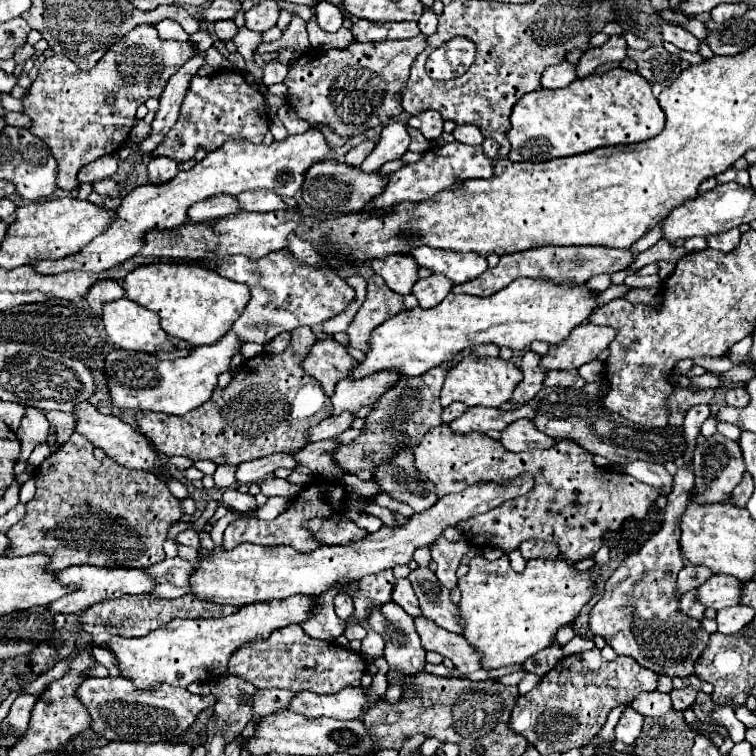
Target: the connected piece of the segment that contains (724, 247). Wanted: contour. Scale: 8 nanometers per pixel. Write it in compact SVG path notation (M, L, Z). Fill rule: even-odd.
M732 228L728 232L722 232L722 234L712 234L708 236L708 246L714 248L714 250L720 250L720 252L732 252L740 242L740 230Z

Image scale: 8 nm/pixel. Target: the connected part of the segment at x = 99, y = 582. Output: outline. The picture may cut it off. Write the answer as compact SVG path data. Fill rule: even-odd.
M70 566L60 572L56 572L56 580L64 586L76 586L76 590L68 592L60 600L52 602L48 608L52 612L62 612L62 614L76 614L92 604L98 604L102 600L118 598L122 594L148 594L154 588L154 582L144 570L96 570L96 566Z

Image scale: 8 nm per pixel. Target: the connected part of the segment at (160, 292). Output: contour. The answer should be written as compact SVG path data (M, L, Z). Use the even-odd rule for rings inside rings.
M144 264L124 278L122 288L126 290L126 298L156 312L170 336L186 340L192 346L218 342L242 314L250 298L248 286L236 284L198 264Z

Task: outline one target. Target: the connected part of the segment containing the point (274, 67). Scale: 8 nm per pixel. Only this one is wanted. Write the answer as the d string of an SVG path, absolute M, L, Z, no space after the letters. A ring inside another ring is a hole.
M270 60L264 66L264 84L266 86L272 86L272 84L278 84L278 82L284 82L286 74L288 74L288 66L286 64L280 64L276 60Z

